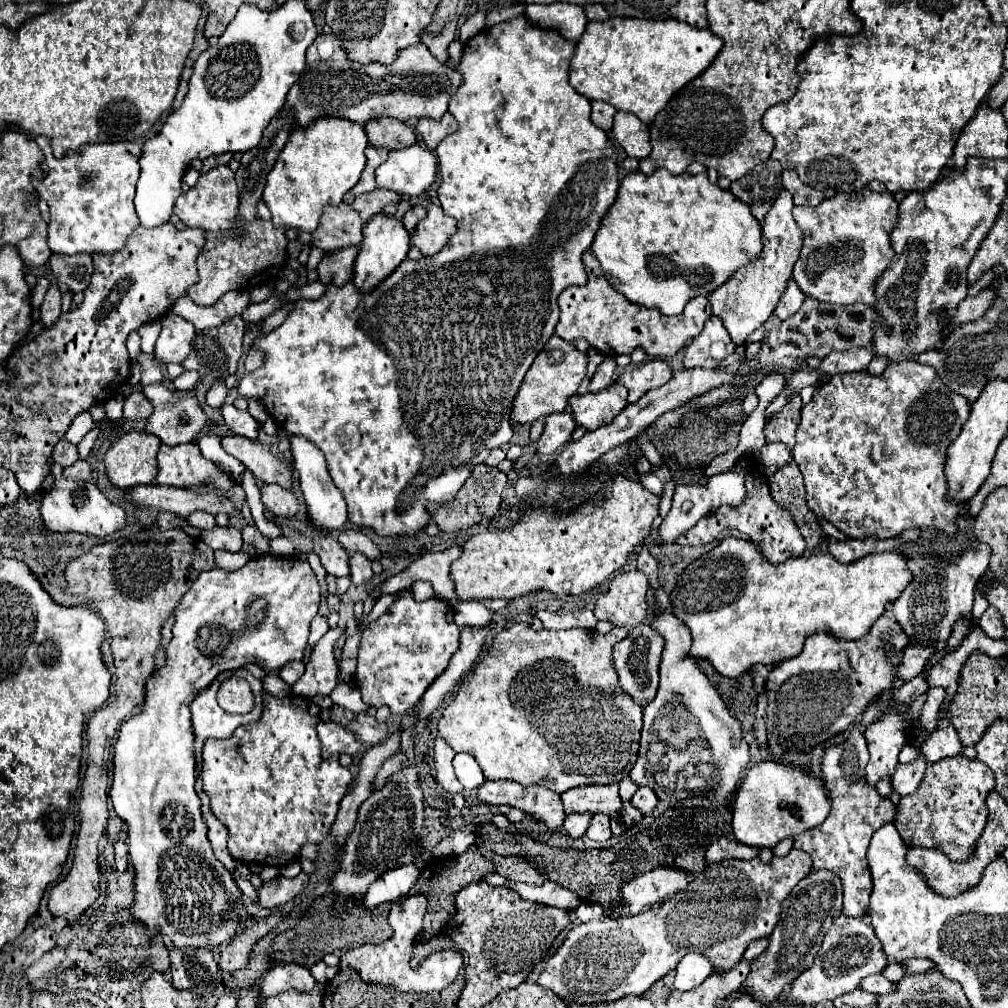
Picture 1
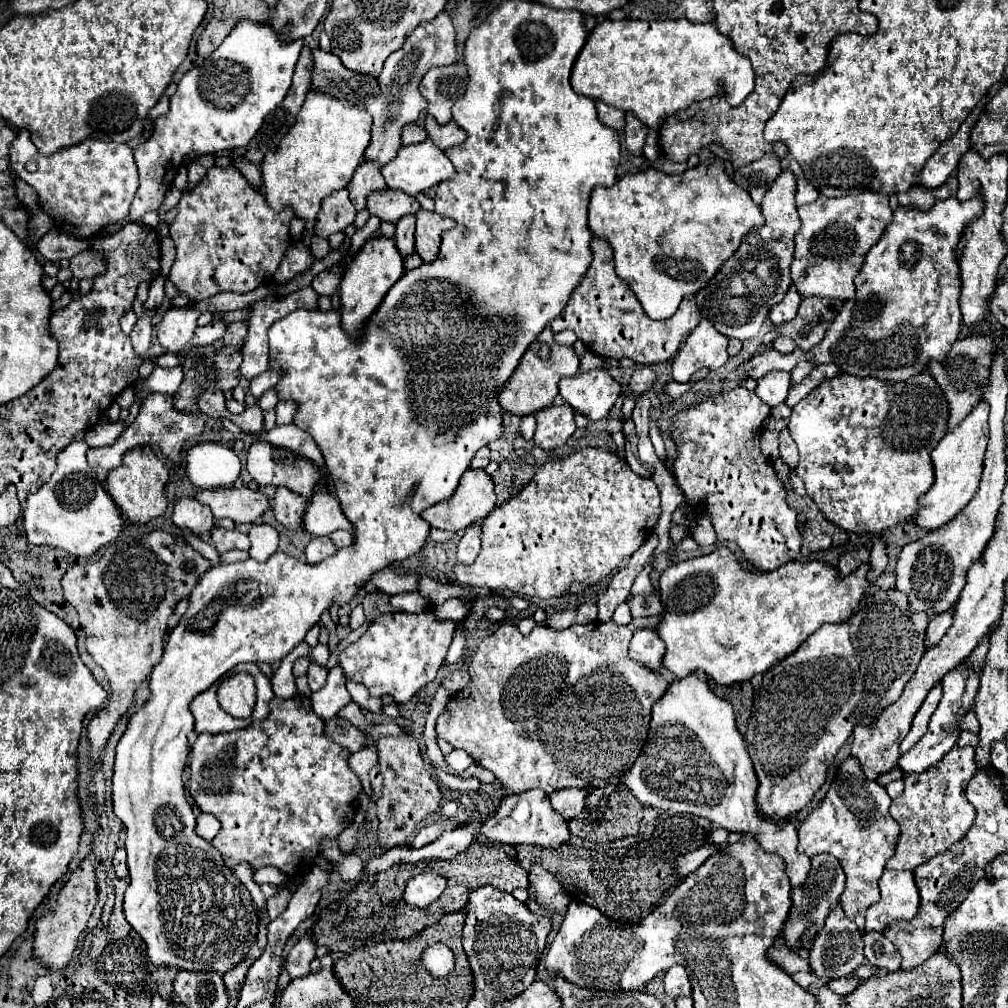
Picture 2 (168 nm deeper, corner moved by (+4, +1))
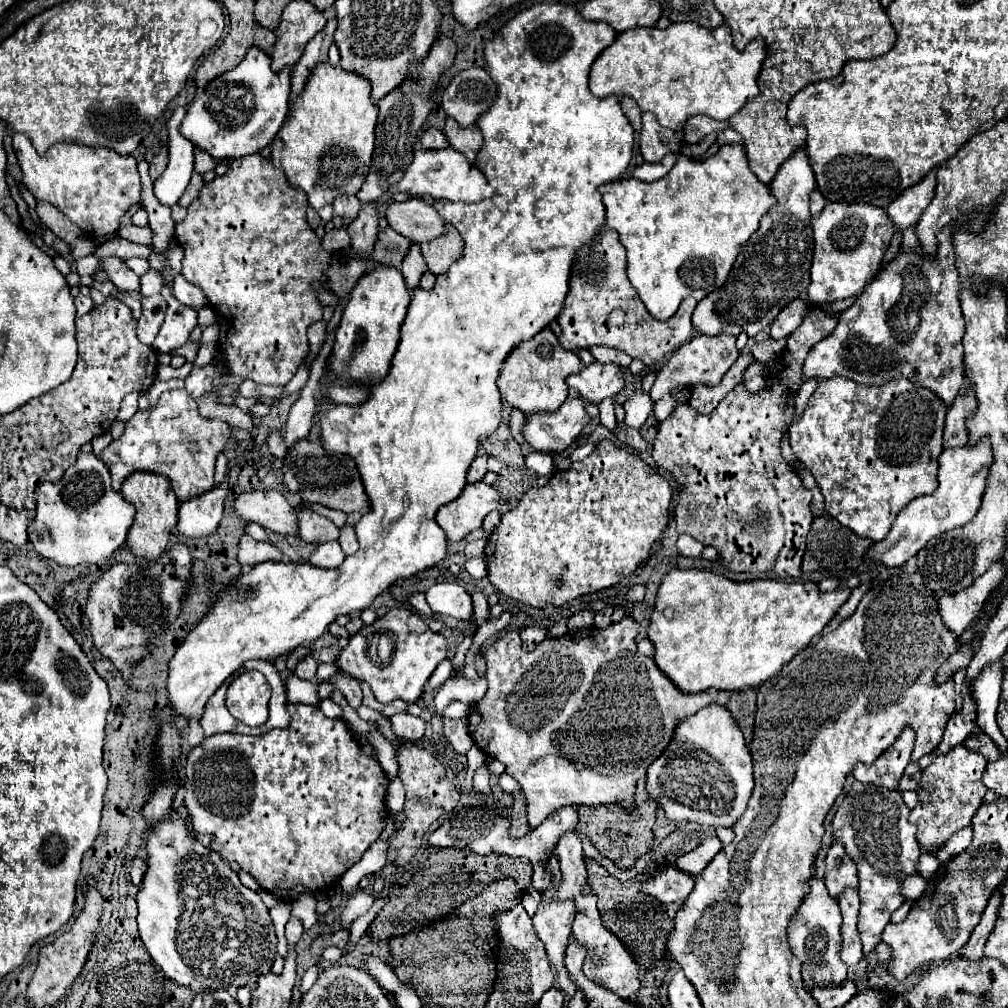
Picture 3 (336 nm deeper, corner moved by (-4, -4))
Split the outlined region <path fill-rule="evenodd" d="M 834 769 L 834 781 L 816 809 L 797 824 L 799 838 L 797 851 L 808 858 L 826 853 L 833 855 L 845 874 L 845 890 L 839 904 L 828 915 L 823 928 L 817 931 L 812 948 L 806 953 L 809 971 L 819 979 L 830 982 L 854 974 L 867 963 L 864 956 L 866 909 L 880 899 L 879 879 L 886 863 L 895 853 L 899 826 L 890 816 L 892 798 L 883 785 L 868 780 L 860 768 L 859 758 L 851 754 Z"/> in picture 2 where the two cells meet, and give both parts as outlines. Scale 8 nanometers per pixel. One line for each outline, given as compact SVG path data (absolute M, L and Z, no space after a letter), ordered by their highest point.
M850 754L837 764L838 771L833 771L835 777L828 787L828 793L819 806L797 824L797 851L803 852L808 858L826 853L838 859L845 874L845 890L840 895L839 905L855 926L863 930L866 909L881 897L879 879L887 861L895 853L899 826L890 816L892 798L885 786L867 779L860 768L859 758Z
M835 904L822 930L817 931L817 935L814 936L812 948L806 953L809 971L827 982L852 976L858 967L867 963L866 956L864 956L864 935L865 932L855 926L855 923L844 914L842 906Z

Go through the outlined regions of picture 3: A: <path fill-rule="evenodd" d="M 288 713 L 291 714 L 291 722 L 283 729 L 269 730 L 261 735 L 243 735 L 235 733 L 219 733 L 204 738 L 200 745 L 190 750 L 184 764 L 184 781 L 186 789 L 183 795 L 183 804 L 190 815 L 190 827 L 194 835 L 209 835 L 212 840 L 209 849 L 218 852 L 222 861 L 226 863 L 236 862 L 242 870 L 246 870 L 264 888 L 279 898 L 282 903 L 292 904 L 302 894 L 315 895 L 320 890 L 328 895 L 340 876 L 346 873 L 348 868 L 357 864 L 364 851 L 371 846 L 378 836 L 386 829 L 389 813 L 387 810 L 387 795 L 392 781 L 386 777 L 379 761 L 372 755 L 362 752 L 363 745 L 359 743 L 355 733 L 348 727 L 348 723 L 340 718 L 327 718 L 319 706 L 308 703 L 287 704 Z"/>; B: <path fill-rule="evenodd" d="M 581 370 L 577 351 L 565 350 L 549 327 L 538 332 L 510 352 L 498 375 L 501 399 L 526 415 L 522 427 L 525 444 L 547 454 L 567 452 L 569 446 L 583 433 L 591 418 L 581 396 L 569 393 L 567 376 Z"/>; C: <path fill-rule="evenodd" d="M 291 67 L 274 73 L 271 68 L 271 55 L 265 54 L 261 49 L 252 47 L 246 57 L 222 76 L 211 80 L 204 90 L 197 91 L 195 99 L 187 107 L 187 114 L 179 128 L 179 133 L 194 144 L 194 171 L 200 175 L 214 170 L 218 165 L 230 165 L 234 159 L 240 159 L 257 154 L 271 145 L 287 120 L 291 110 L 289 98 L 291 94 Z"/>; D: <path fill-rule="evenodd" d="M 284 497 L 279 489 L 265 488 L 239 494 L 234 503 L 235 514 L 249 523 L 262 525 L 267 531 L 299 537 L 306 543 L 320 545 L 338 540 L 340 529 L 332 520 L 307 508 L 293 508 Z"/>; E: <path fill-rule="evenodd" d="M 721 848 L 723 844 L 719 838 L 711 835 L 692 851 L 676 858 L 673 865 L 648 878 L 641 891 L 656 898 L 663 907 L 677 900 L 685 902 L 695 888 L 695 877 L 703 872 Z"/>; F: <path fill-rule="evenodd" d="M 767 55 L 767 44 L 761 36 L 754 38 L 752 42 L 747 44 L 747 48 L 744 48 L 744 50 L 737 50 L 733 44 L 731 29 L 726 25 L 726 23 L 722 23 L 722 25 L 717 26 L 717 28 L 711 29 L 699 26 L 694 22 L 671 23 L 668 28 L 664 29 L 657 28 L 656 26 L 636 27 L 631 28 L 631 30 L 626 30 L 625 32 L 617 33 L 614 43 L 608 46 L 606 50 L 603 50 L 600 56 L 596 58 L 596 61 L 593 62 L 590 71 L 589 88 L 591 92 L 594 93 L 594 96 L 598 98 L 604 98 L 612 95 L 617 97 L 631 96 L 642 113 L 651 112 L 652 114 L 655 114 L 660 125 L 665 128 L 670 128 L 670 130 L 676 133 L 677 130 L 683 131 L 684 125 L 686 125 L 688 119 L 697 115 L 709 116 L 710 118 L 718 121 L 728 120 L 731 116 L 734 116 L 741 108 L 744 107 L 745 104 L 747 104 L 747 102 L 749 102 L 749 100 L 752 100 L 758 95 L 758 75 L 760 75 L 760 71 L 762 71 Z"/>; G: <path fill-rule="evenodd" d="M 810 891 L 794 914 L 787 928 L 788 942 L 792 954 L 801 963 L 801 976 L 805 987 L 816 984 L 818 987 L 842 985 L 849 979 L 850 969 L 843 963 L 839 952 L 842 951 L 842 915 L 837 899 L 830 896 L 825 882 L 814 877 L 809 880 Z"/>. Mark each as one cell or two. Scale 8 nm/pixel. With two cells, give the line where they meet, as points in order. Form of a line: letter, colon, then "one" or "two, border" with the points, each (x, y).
A: one
B: two, border (569, 393), (555, 409), (551, 411), (535, 411), (526, 415)
C: two, border (195, 147), (206, 151), (218, 159), (224, 157), (231, 157), (233, 159)
D: two, border (297, 509), (297, 523), (299, 536)
E: two, border (673, 864), (682, 871), (695, 876)
F: one
G: one

